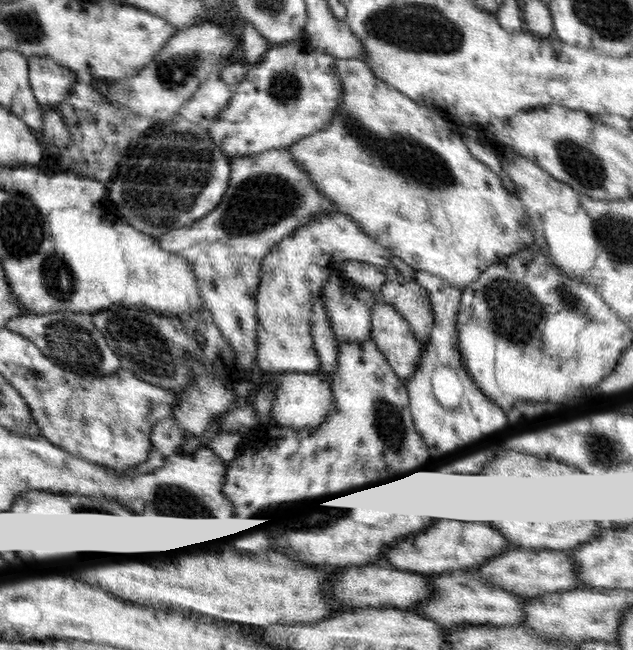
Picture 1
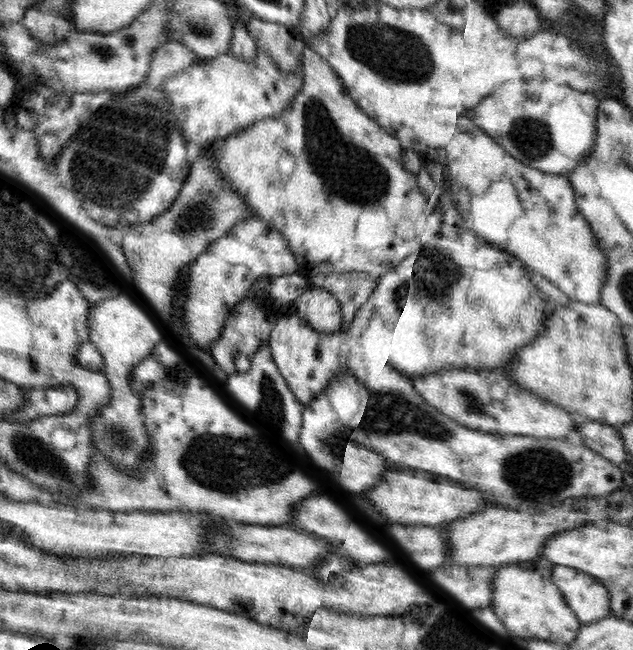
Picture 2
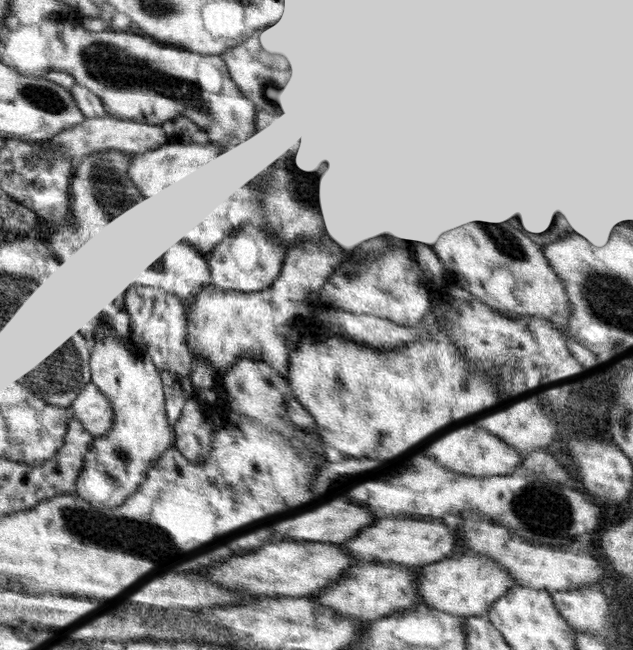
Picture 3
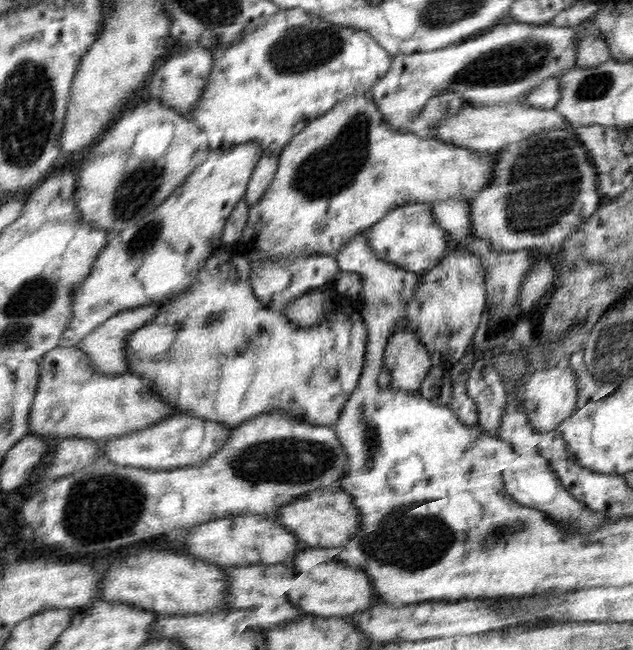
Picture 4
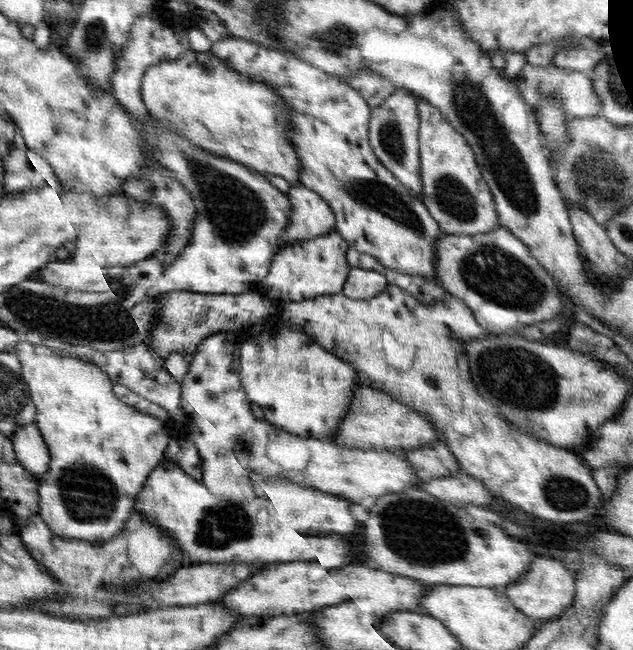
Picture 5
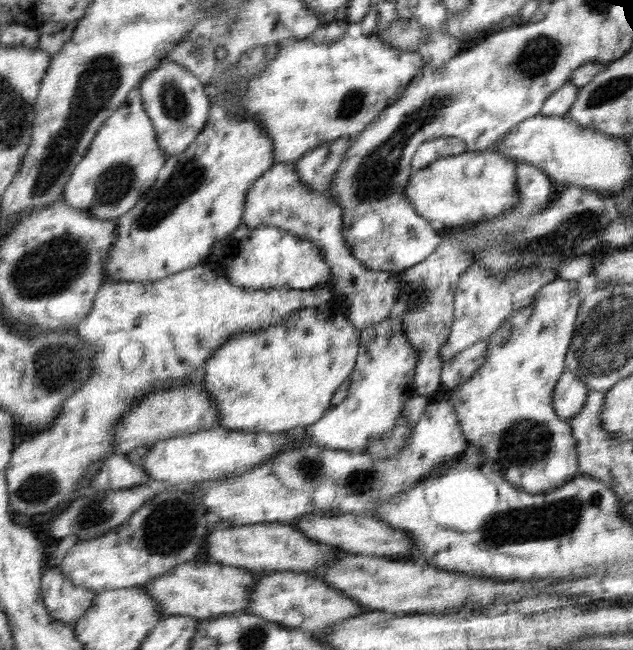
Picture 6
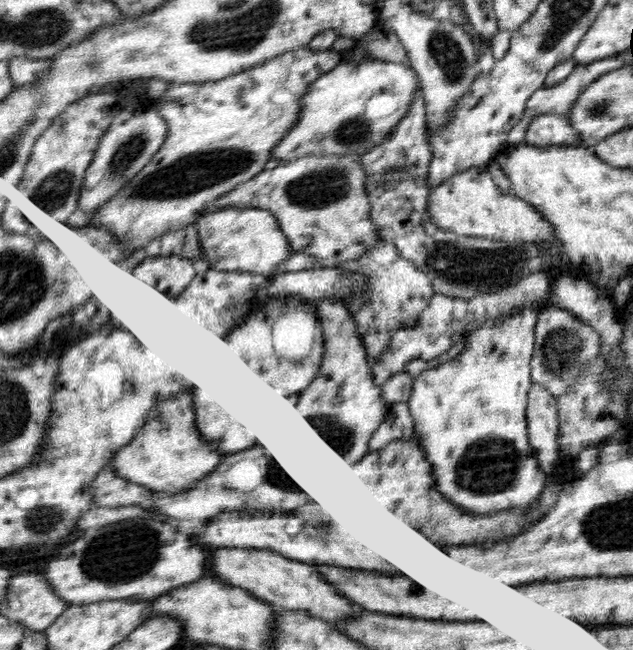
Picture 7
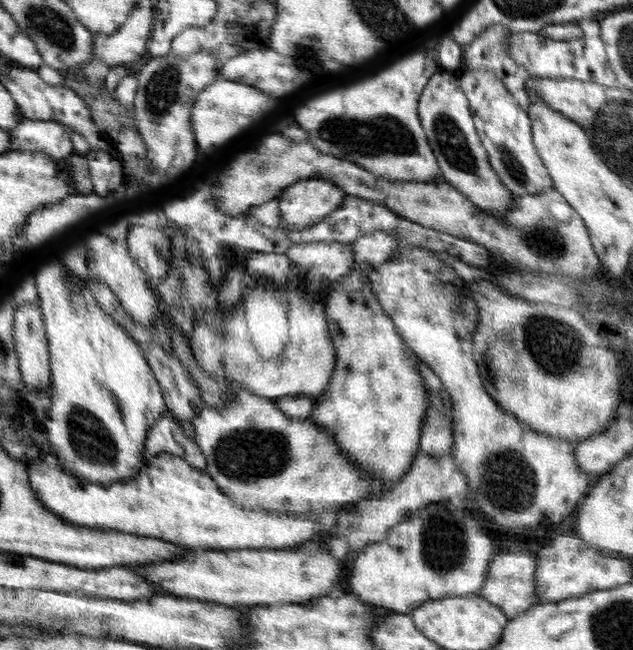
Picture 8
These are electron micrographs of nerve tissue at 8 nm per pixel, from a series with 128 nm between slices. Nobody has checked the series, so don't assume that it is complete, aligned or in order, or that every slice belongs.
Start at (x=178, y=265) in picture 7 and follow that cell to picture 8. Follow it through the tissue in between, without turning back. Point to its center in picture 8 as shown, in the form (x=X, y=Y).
(x=378, y=393)

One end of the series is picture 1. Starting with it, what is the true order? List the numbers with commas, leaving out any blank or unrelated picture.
1, 2, 4, 3, 6, 5, 7, 8

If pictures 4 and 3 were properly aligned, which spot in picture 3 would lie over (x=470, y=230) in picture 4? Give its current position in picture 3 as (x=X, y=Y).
(x=196, y=270)

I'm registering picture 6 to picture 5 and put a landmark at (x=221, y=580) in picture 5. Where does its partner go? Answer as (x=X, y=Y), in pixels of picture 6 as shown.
(x=376, y=540)

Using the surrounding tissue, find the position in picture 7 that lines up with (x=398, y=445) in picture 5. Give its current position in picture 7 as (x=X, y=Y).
(x=122, y=477)

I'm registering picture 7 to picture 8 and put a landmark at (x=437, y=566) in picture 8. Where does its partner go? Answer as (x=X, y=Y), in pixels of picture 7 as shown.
(x=135, y=567)

